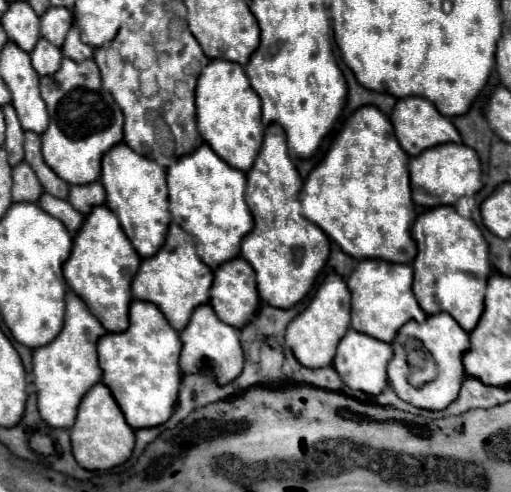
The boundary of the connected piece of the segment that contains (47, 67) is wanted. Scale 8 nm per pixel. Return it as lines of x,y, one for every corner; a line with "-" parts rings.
40,39
34,47
34,51
30,53
32,57
32,65
38,71
38,75
52,75
60,69
60,61
62,61
62,51
52,45
46,39

